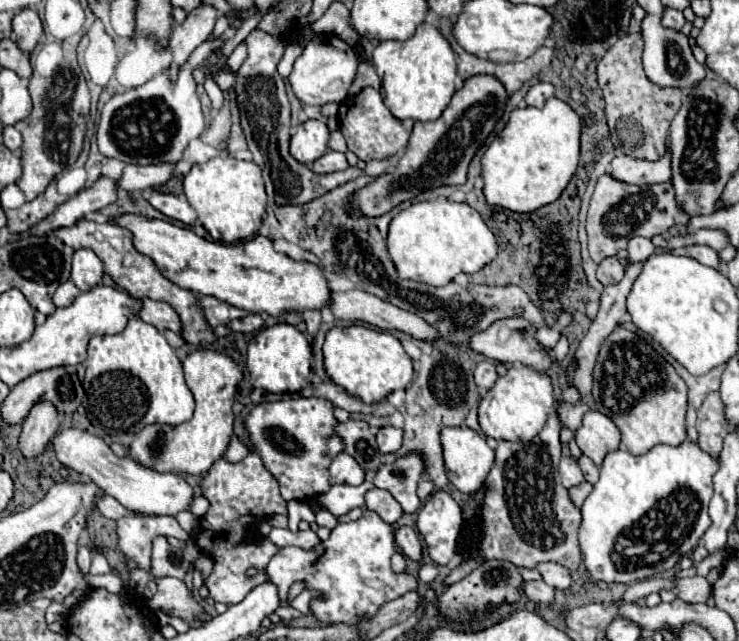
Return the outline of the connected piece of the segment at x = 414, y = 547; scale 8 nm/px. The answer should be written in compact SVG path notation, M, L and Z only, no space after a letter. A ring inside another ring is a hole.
M409 525L397 527L395 541L401 547L403 555L407 555L409 559L415 559L415 561L421 559L421 543L419 543L419 535L415 533L413 527L409 527Z

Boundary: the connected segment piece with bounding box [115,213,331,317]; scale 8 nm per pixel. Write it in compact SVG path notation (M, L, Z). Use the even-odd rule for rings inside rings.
M133 213L115 217L115 223L133 233L135 249L153 259L163 277L197 295L213 295L233 307L247 309L251 313L269 313L273 317L283 311L321 309L331 299L327 281L317 265L293 261L287 255L277 253L267 237L255 235L253 239L227 245L207 241L195 235L189 227Z

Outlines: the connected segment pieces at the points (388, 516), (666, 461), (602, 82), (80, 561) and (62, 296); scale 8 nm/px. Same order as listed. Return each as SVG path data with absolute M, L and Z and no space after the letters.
M371 489L365 493L365 503L367 509L375 511L385 523L397 523L397 519L403 515L401 505L397 503L397 499L385 491L385 489Z
M689 437L681 445L655 445L643 455L633 455L625 447L605 455L601 477L585 499L581 513L579 545L585 557L587 571L597 581L641 581L671 571L683 555L687 555L711 525L707 507L713 495L713 475L719 469L719 459L705 453L697 441Z
M631 33L621 37L599 61L597 81L605 97L605 115L611 127L611 139L619 139L623 153L631 157L657 159L667 149L667 135L671 119L681 107L683 91L679 87L661 87L653 83L641 63L643 35Z
M79 547L79 555L77 555L77 565L81 567L83 573L89 571L89 565L91 565L91 559L93 559L93 551L89 547Z
M67 281L67 283L57 287L57 291L53 295L53 303L55 303L55 307L69 307L79 293L81 291L73 285L73 281Z

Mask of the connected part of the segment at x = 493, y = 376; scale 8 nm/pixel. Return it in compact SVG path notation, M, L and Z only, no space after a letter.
M481 361L477 367L475 367L475 383L481 391L487 391L495 385L497 381L497 371L495 371L495 365L491 361Z

